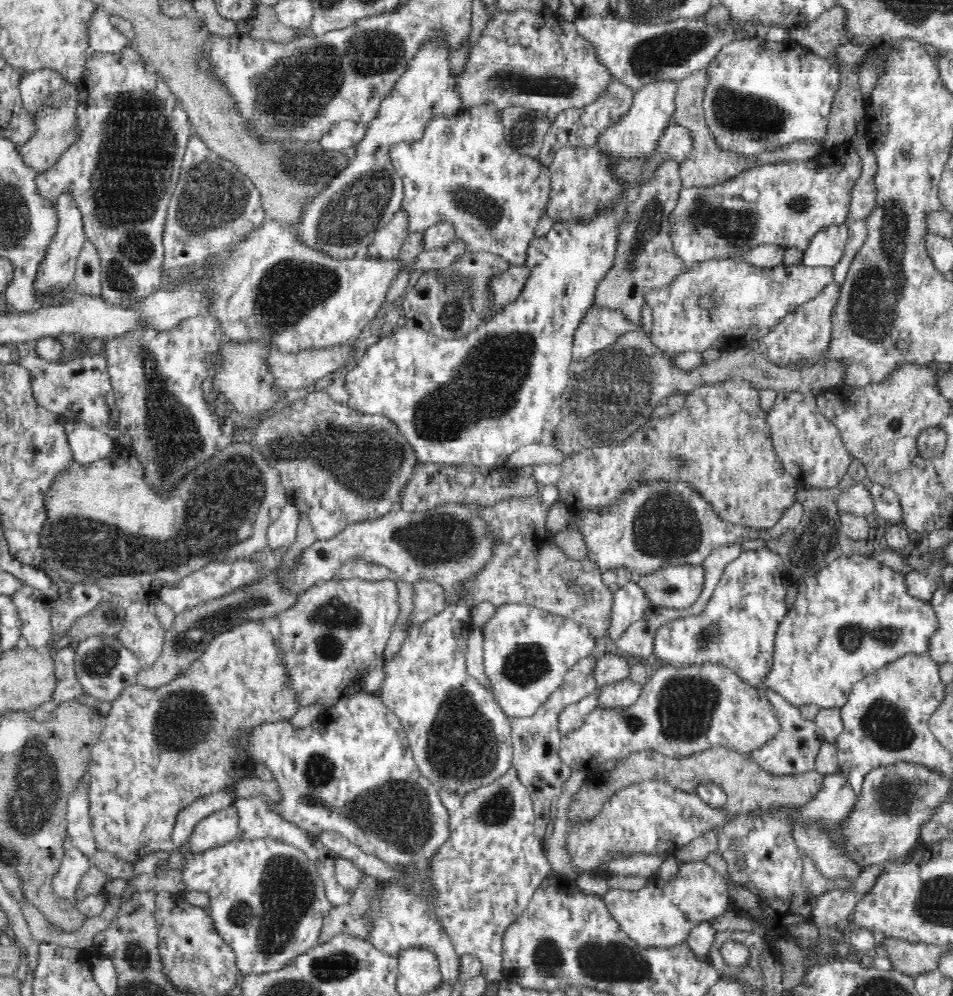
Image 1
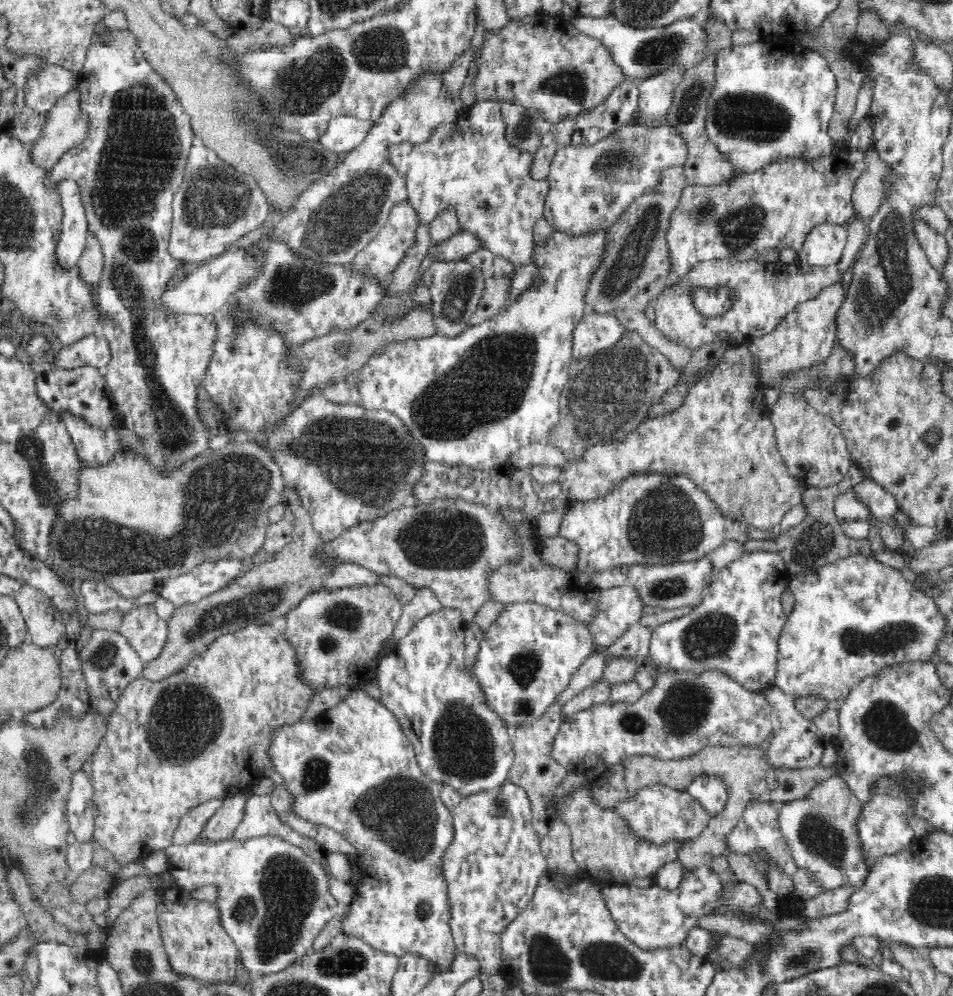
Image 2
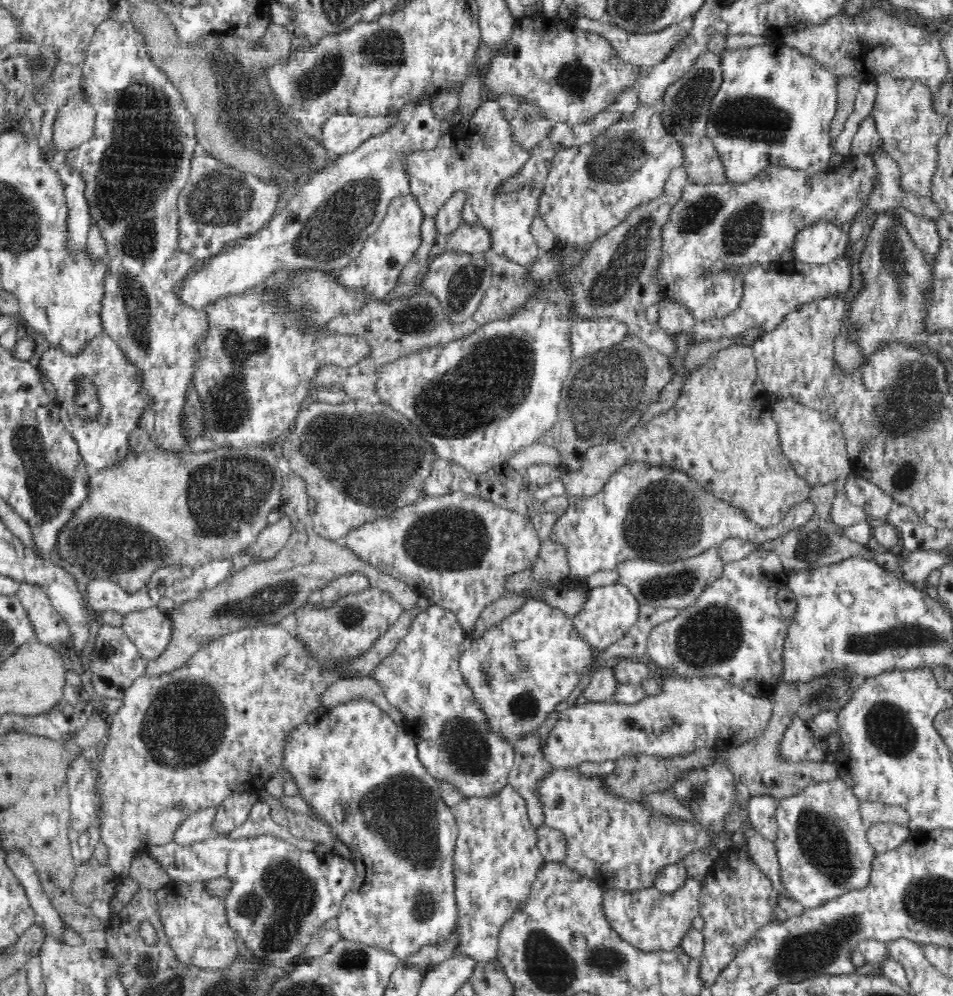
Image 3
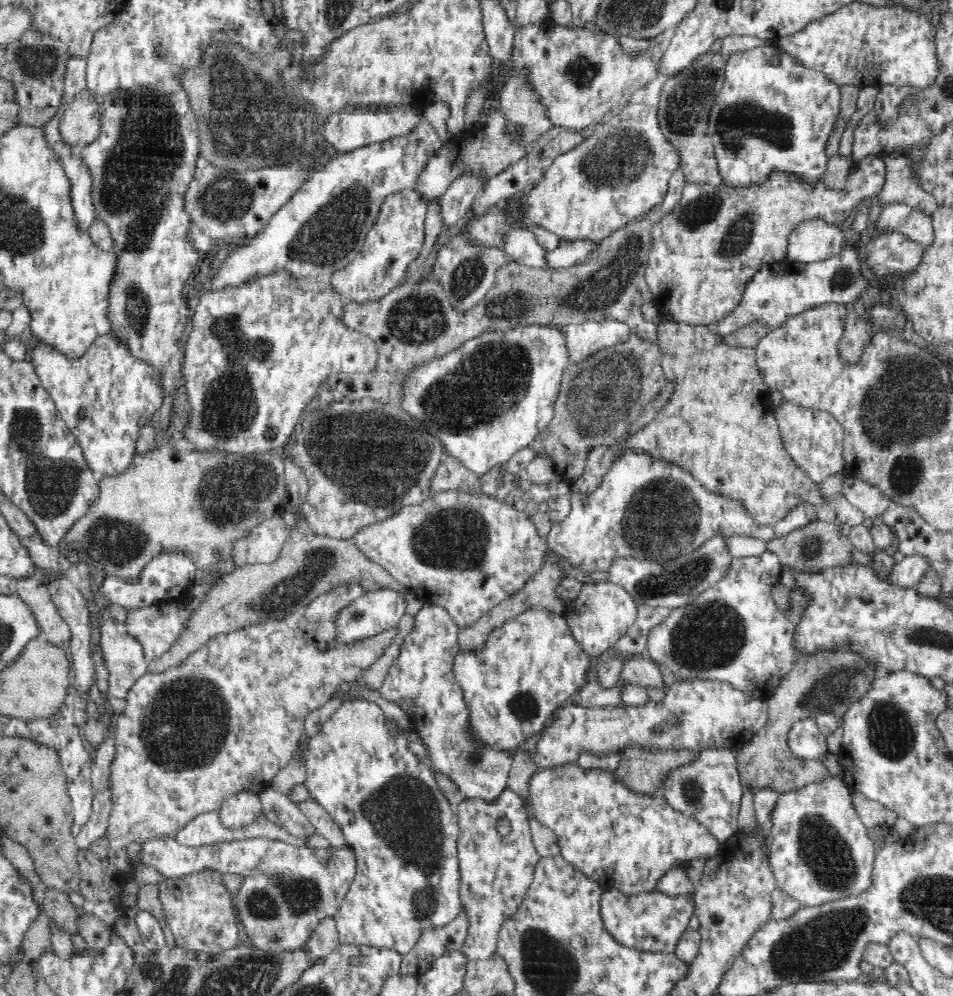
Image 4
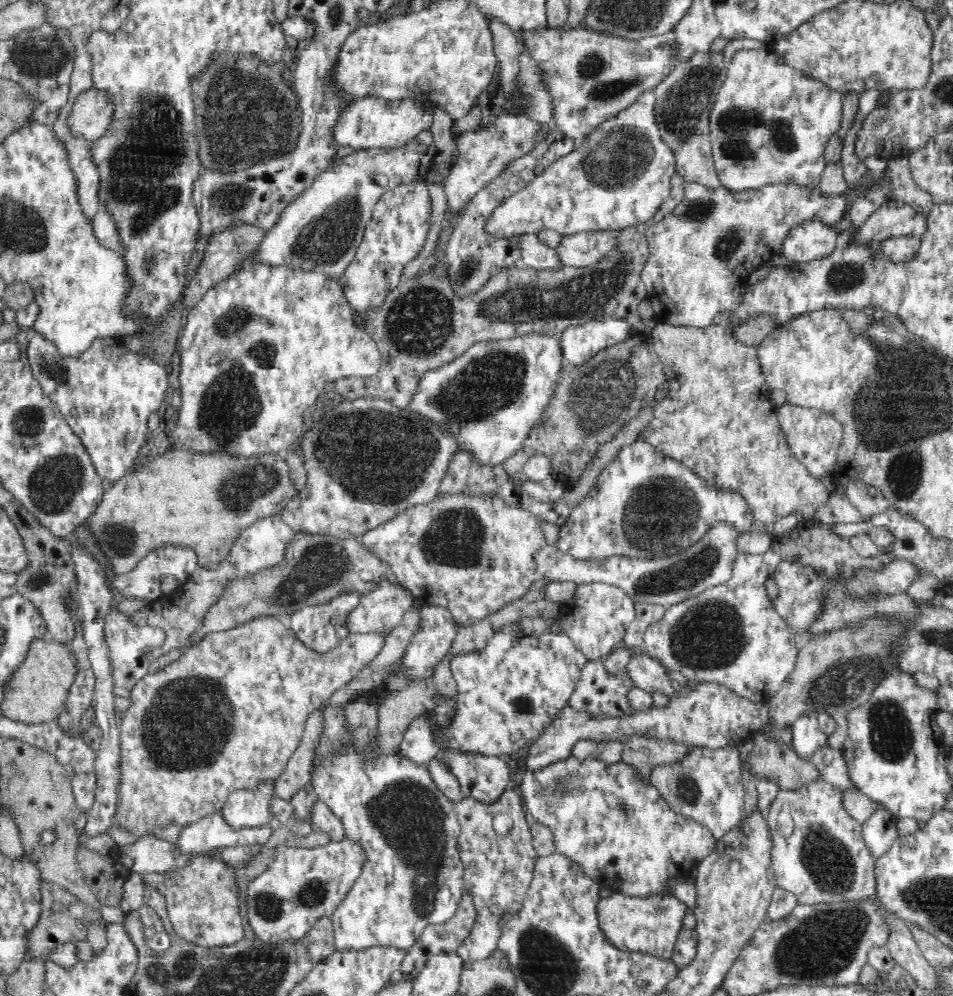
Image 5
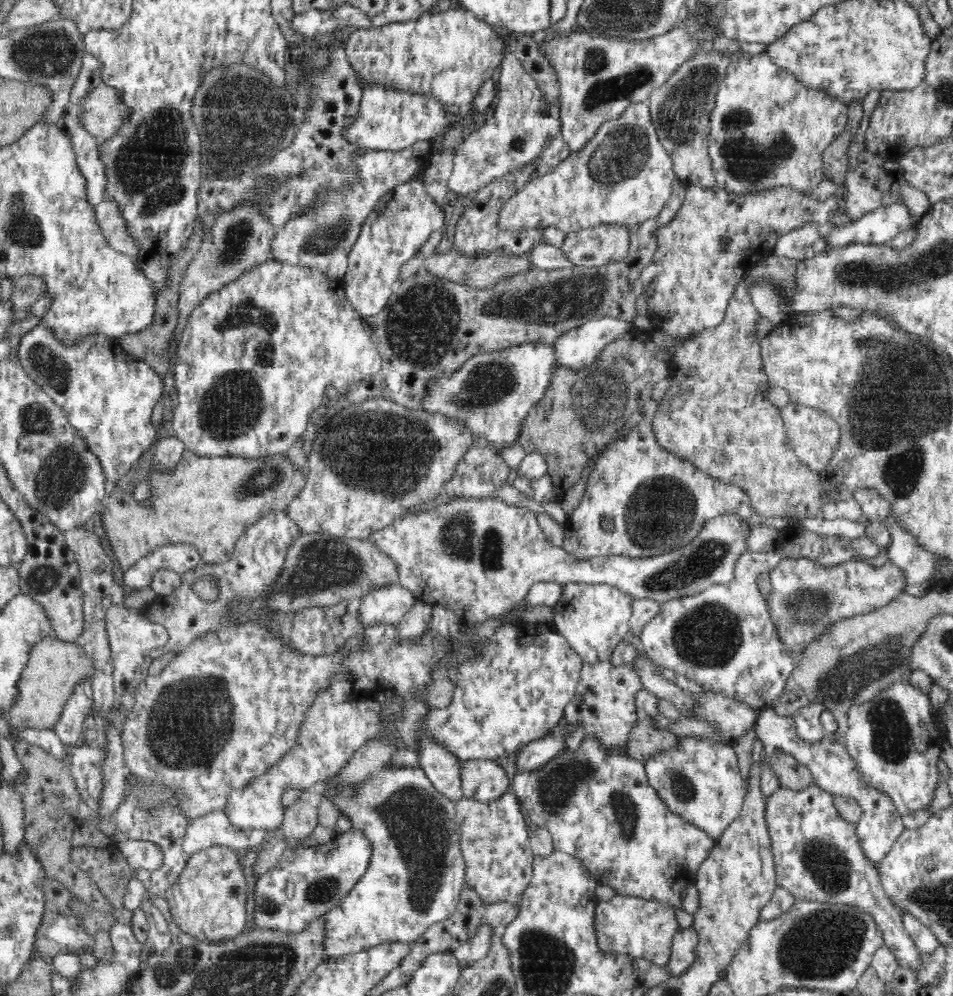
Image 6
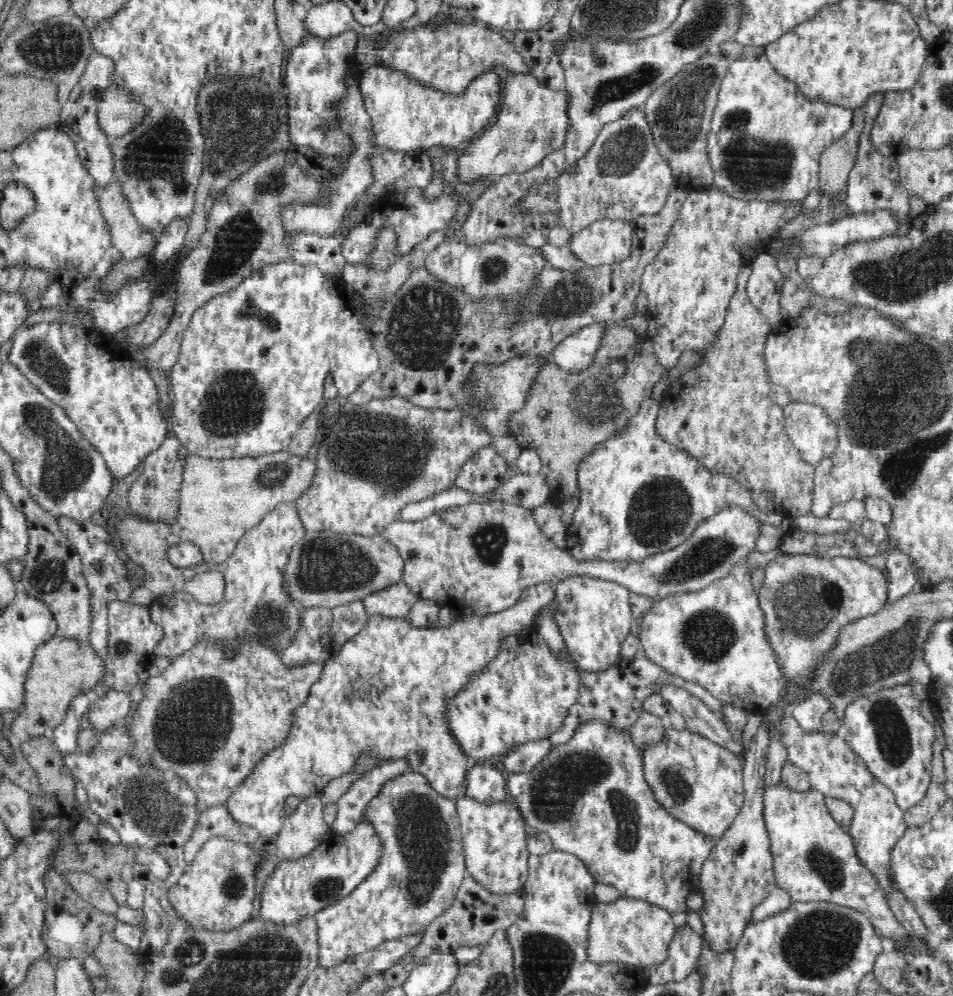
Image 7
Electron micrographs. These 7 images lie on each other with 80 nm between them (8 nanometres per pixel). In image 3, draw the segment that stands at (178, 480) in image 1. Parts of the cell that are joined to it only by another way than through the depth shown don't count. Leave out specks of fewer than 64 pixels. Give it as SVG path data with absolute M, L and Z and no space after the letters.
M107 19L104 22L101 22L98 25L98 28L96 28L94 36L92 37L91 43L89 44L89 47L87 48L87 57L86 60L84 60L84 63L81 65L82 68L82 93L86 96L86 101L88 101L88 105L93 108L95 111L95 117L94 117L94 130L92 130L92 138L88 141L84 141L84 144L74 147L72 150L69 150L64 155L64 162L65 166L69 166L69 170L72 172L77 172L78 176L81 176L81 179L85 182L85 196L86 200L88 200L89 204L89 215L91 218L92 225L99 230L101 233L101 238L105 240L105 247L108 258L106 259L107 263L107 271L104 275L104 284L103 284L103 295L102 300L100 300L100 306L101 306L101 325L102 325L102 332L105 333L112 341L114 341L114 344L116 344L116 347L118 347L118 350L121 352L121 356L125 356L125 360L131 364L131 368L133 368L133 376L128 376L129 378L135 378L135 382L139 384L139 390L141 390L141 394L145 394L147 396L147 403L145 404L145 407L143 408L143 411L137 416L137 419L135 420L135 426L139 430L144 430L148 436L150 436L150 447L154 449L163 450L163 452L169 452L169 454L174 454L175 456L178 456L178 454L183 454L184 450L188 450L188 446L190 446L190 442L192 442L192 438L188 438L188 430L186 430L186 422L184 422L184 410L186 410L186 402L188 402L188 392L190 392L190 388L194 386L194 374L198 372L198 360L200 360L200 347L203 346L203 343L207 340L208 330L210 330L210 323L208 323L208 314L197 314L196 312L193 312L190 308L186 308L185 306L181 306L181 304L175 299L175 296L173 295L173 292L182 282L183 278L192 271L192 266L194 266L195 259L192 258L189 254L183 254L181 250L179 250L179 246L177 246L177 209L178 205L176 205L176 202L178 202L178 196L180 196L180 191L184 188L184 185L186 184L186 181L188 180L189 175L189 168L190 168L190 161L191 156L193 154L193 148L196 147L195 143L195 126L193 124L192 114L190 114L185 108L184 104L182 103L182 98L180 97L180 94L177 93L177 91L174 89L174 86L168 79L166 79L166 76L161 71L158 71L158 68L156 68L156 65L150 61L150 57L148 56L148 53L146 52L145 46L143 45L143 40L141 39L141 36L139 35L139 32L131 25L131 22L126 21L123 23L119 23L114 21L113 19Z

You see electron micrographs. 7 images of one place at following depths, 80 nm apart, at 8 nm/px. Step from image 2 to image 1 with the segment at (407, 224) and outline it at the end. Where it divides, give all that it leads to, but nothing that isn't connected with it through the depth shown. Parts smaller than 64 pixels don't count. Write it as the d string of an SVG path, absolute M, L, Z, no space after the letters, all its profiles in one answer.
M400 210L386 228L374 236L367 247L367 256L378 259L397 259L400 247L408 236L405 231L405 214Z

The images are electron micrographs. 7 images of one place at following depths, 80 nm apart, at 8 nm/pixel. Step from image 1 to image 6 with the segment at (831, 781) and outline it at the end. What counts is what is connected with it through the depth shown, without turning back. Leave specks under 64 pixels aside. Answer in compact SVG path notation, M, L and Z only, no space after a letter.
M816 782L810 783L808 788L805 790L780 788L775 794L772 794L770 798L766 799L765 812L765 820L768 824L768 830L770 831L770 838L772 843L771 849L773 854L773 861L775 864L777 886L788 890L788 892L791 892L794 895L796 901L818 902L826 904L845 904L848 906L862 907L862 910L866 910L870 912L870 914L874 915L876 923L878 923L878 928L882 931L882 933L884 933L884 946L888 947L892 951L892 954L896 957L899 966L904 966L904 968L910 968L910 970L914 970L914 972L920 972L920 970L922 970L924 966L924 960L922 960L922 952L916 946L916 943L914 942L914 939L910 936L910 933L906 930L906 927L904 926L904 921L902 920L902 912L899 911L891 903L891 900L886 896L874 863L872 863L872 860L870 860L866 856L866 853L864 853L862 843L860 843L858 833L856 833L857 824L845 820L844 816L840 814L839 808L836 807L835 795L828 791L828 789L822 789L820 785L816 785Z

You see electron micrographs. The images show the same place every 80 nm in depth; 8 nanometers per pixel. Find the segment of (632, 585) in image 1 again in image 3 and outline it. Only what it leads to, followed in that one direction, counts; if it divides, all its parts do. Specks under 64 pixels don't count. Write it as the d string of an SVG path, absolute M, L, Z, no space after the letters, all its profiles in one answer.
M620 583L612 586L598 587L590 590L589 604L585 610L576 617L576 629L580 636L590 643L594 652L601 652L606 647L618 642L628 632L629 628L636 624L639 618L639 602L626 585Z

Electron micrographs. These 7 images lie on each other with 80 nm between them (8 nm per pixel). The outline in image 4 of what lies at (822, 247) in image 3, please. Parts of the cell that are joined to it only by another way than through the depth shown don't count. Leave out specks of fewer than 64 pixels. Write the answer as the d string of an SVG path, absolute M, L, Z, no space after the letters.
M811 218L790 235L787 259L799 263L824 262L840 254L845 247L844 232L839 225L823 218Z

